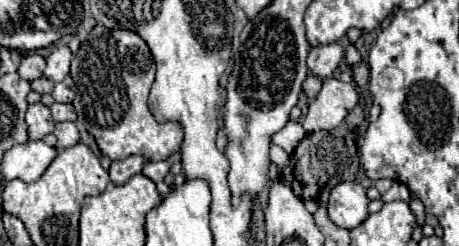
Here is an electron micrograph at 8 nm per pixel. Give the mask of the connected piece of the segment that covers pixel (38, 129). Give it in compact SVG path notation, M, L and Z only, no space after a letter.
M43 102L29 104L27 108L27 126L29 126L29 140L39 140L45 134L53 132L53 118L51 118L51 108L45 106Z

